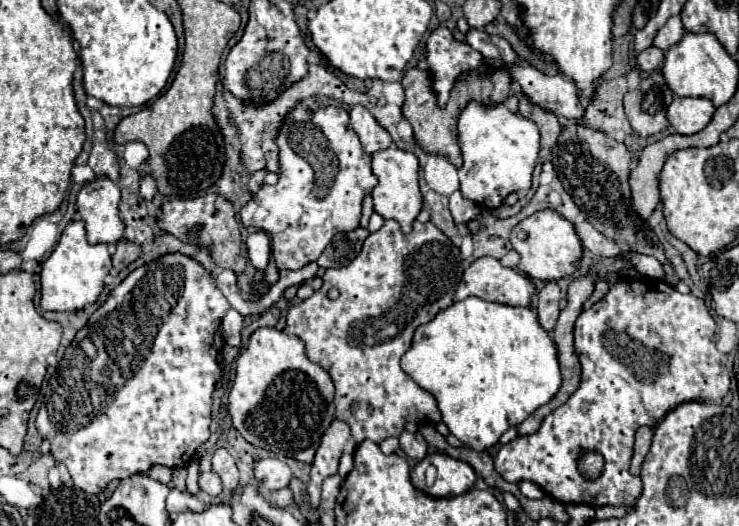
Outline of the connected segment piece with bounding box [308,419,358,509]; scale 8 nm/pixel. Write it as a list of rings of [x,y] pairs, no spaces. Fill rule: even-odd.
[[[332,421],[328,431],[324,433],[320,441],[320,449],[316,451],[310,483],[308,483],[308,495],[314,509],[320,505],[320,485],[328,475],[338,473],[338,461],[344,453],[354,453],[358,443],[354,441],[350,427],[344,421]]]

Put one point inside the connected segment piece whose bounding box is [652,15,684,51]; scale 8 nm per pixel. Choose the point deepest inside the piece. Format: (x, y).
(670, 33)

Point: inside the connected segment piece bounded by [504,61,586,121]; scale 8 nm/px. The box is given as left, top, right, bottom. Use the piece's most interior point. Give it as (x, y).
(559, 93)

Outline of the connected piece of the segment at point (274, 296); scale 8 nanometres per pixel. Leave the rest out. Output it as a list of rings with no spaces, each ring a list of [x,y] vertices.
[[[306,265],[304,269],[298,269],[298,271],[280,271],[280,279],[272,285],[272,289],[268,291],[268,295],[264,295],[264,297],[266,297],[270,303],[276,303],[288,287],[302,285],[304,281],[312,279],[314,275],[316,275],[316,269],[314,269],[312,265]]]

